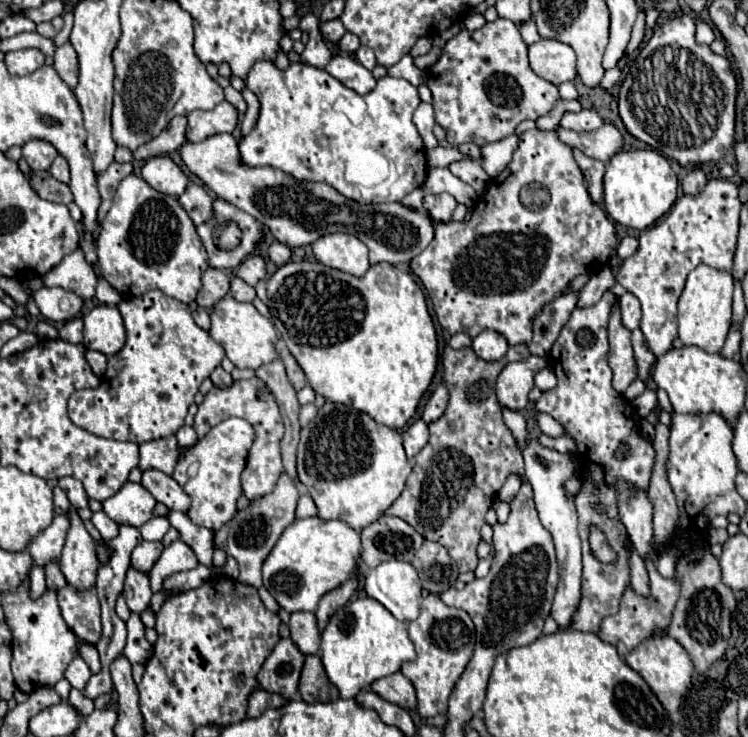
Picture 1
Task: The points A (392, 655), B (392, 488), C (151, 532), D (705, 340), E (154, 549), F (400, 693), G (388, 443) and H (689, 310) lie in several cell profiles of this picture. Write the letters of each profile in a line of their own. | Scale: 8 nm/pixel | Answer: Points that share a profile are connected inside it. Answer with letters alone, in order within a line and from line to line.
A
B G
C
D H
E
F

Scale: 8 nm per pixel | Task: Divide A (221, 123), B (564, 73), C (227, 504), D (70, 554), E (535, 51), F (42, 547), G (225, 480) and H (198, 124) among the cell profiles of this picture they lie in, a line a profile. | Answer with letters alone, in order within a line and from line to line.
A H
B E
C G
D
F

